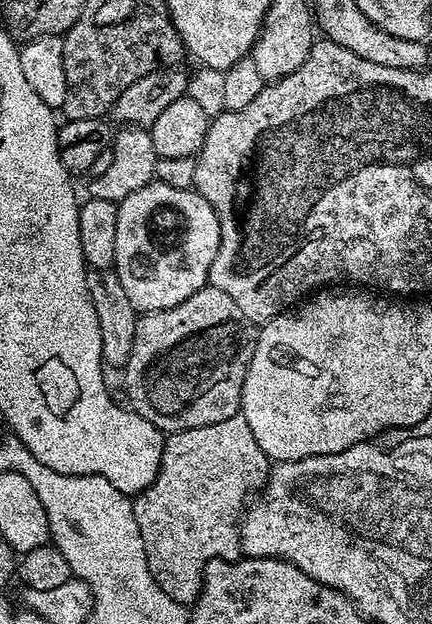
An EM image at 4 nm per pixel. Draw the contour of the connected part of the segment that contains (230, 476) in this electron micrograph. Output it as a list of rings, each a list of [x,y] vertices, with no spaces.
[[[241,415],[232,419],[224,419],[221,423],[208,423],[208,427],[192,427],[188,431],[172,433],[163,440],[162,458],[160,459],[160,467],[156,471],[156,479],[152,479],[150,486],[144,492],[137,494],[133,498],[133,502],[134,518],[140,527],[140,539],[144,539],[144,555],[148,559],[148,567],[154,576],[154,582],[173,601],[187,607],[193,606],[194,600],[198,598],[202,590],[202,576],[207,563],[216,560],[237,561],[243,556],[240,522],[248,505],[246,496],[249,493],[257,494],[261,490],[262,486],[266,484],[266,478],[269,477],[271,468],[272,462],[264,455],[264,451],[260,451],[260,443],[256,443],[256,435],[252,435],[252,427],[248,427],[248,419],[244,419]]]

